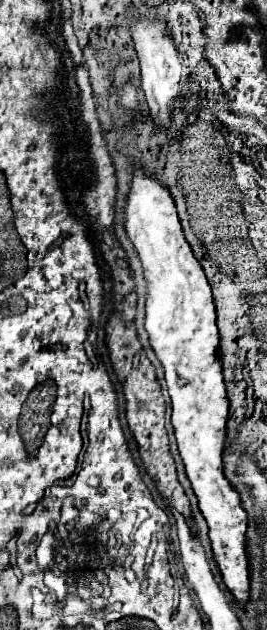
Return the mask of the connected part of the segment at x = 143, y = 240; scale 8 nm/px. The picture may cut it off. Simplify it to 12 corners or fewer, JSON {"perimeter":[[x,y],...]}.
{"perimeter":[[137,170],[125,230],[187,478],[239,608],[247,512],[209,282],[171,194]]}

